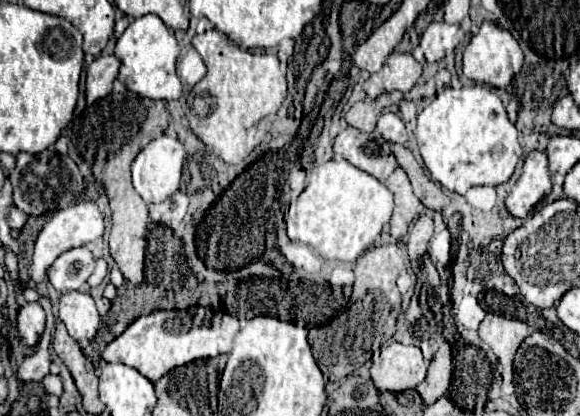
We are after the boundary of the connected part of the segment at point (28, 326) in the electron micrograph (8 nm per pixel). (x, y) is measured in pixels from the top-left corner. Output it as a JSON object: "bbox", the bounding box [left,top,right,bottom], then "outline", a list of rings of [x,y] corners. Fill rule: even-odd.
{"bbox":[18,304,44,346],"outline":[[[24,304],[18,310],[18,336],[24,346],[36,346],[44,332],[44,310],[40,304]]]}

